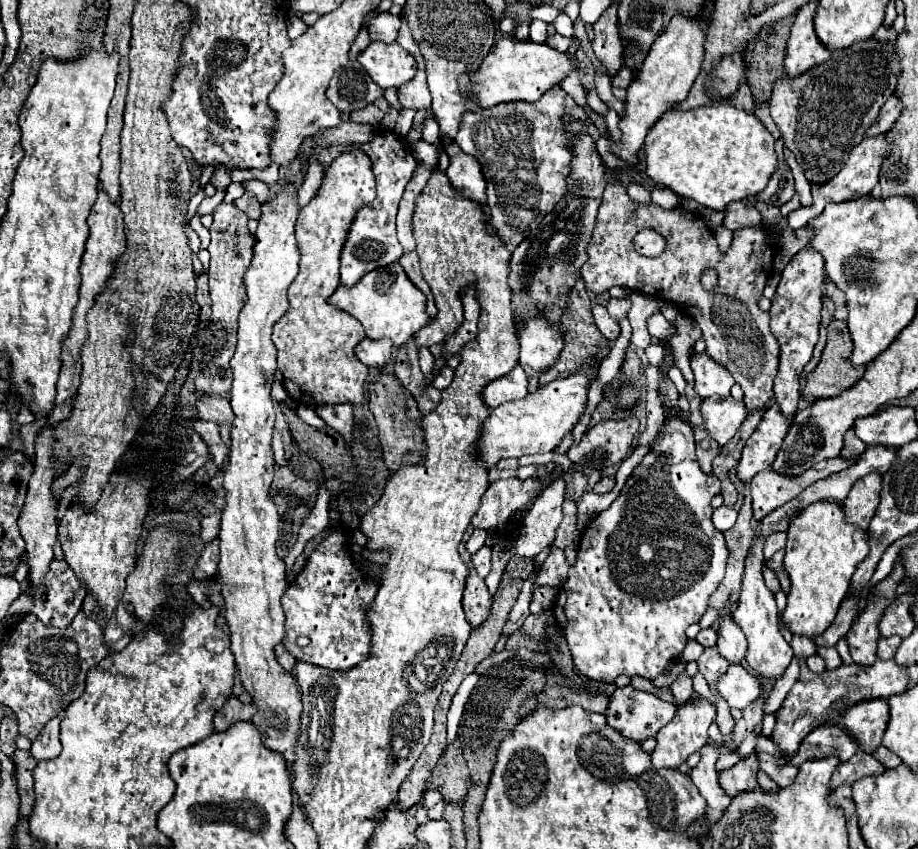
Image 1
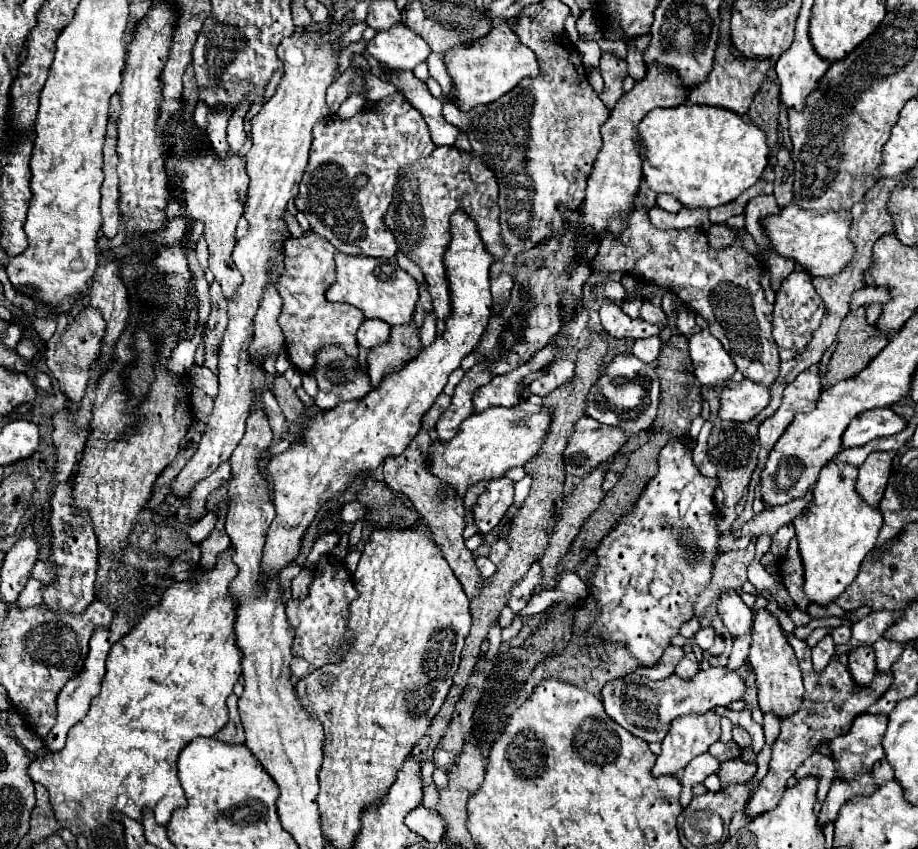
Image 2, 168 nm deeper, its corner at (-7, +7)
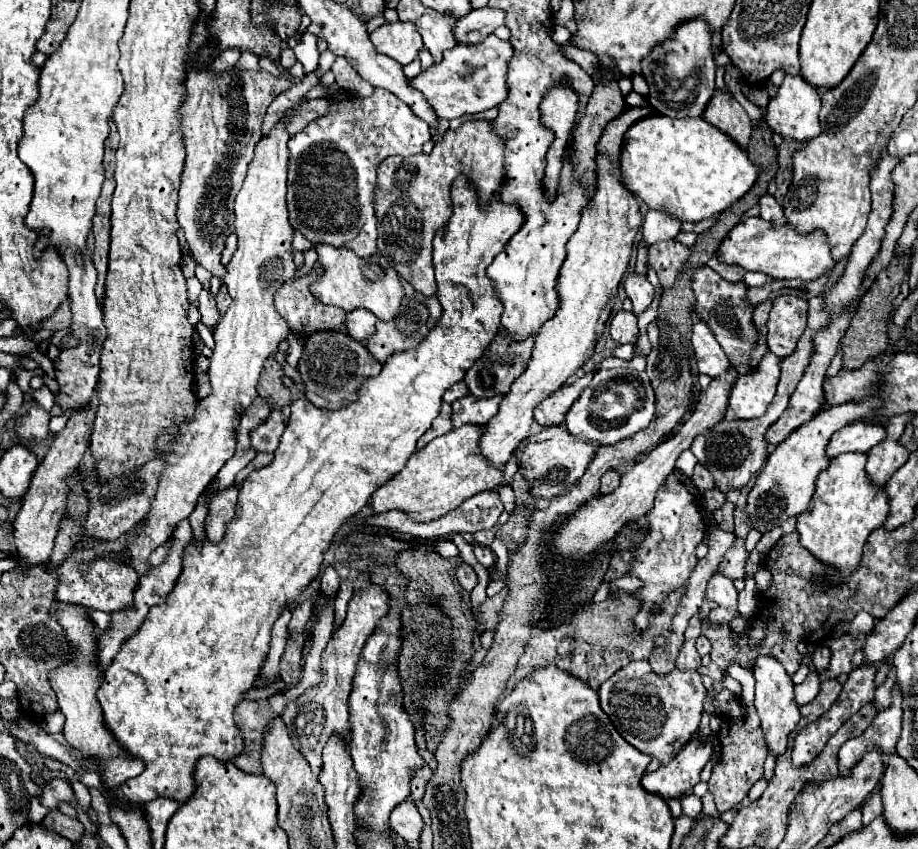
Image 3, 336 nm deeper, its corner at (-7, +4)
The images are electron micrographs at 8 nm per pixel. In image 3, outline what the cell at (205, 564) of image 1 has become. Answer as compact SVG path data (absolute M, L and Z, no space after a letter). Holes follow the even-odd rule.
M227 487L223 491L217 491L209 499L209 515L207 515L207 539L211 543L221 543L225 535L225 527L229 519L233 519L235 509L237 509L237 489Z

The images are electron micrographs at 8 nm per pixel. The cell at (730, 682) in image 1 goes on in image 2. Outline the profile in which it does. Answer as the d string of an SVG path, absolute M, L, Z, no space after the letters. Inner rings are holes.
M727 668L699 670L697 676L693 676L693 680L681 680L677 674L673 674L657 682L631 672L605 684L605 688L601 690L601 700L605 712L633 736L645 742L663 742L671 720L685 714L703 714L717 706L725 706L733 700L743 700L745 692L747 686L741 680L741 676Z

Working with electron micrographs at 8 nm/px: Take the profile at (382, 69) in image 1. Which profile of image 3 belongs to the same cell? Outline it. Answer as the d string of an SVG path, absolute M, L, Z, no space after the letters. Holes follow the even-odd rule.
M401 21L385 23L379 29L375 29L369 37L379 53L389 55L391 59L403 65L411 63L423 49L421 35L411 23L401 23Z

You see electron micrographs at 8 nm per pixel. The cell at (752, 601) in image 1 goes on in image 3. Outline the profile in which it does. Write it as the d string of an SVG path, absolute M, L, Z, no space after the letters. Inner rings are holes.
M759 655L755 659L753 675L757 681L755 707L757 707L757 715L761 719L761 729L765 733L767 745L773 751L773 755L779 755L781 751L787 749L787 737L799 723L799 705L797 705L795 693L793 693L795 685L791 681L791 675L785 671L785 667L771 655Z

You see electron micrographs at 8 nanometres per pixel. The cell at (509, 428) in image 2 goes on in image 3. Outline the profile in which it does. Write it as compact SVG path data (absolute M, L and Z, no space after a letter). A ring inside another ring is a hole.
M463 425L429 441L407 461L407 465L393 479L389 479L389 483L373 493L373 511L381 513L389 511L391 507L403 507L403 511L409 511L409 515L413 515L417 521L433 521L457 509L475 493L501 487L505 481L505 473L503 469L489 463L489 459L481 453L479 441L483 433L485 427L481 425Z

